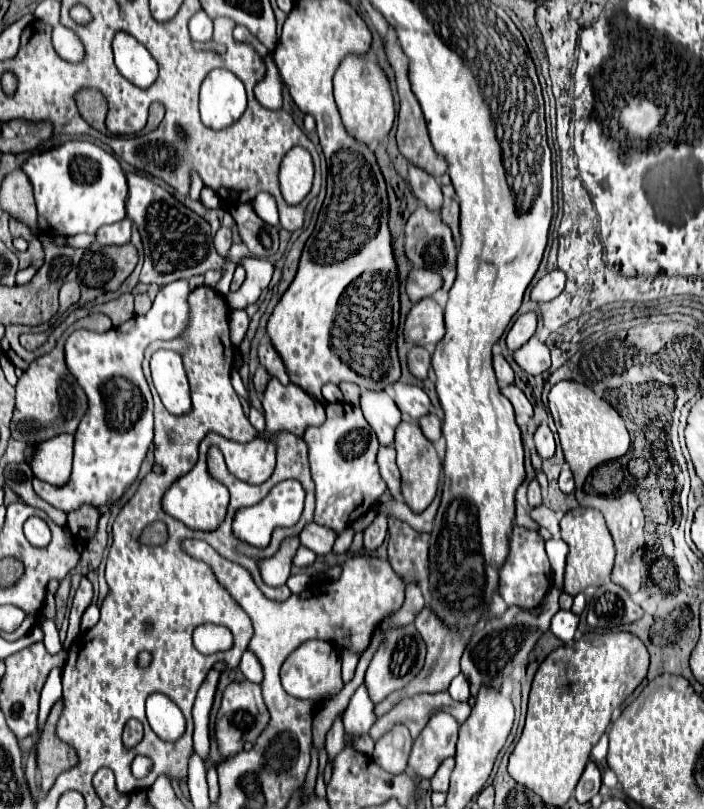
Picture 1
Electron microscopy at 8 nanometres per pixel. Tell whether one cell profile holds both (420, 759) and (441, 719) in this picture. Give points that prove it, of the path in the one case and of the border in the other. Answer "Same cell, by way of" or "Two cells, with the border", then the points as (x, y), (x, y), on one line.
Same cell, by way of (436, 750)

